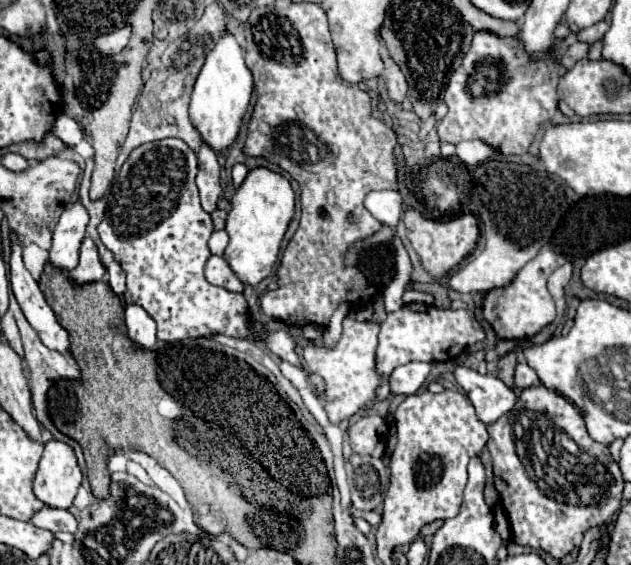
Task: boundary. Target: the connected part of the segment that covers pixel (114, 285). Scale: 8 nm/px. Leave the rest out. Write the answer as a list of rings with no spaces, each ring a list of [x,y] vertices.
[[[112,262],[110,266],[108,266],[108,284],[110,284],[110,288],[112,288],[112,292],[114,294],[124,294],[124,290],[126,290],[126,282],[124,282],[124,270],[120,268],[120,264],[118,262]]]

